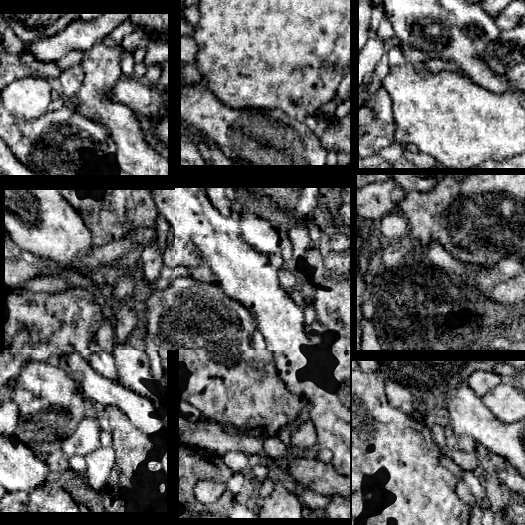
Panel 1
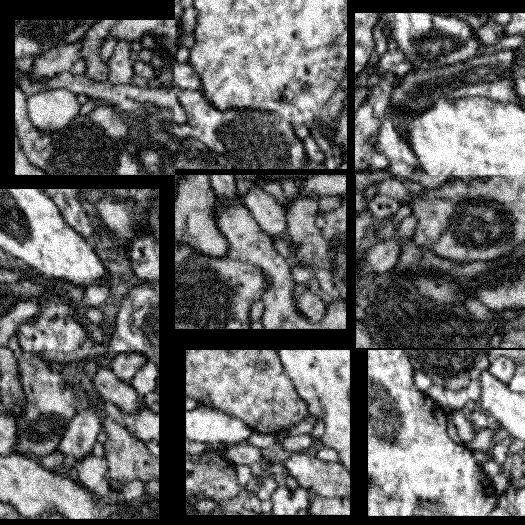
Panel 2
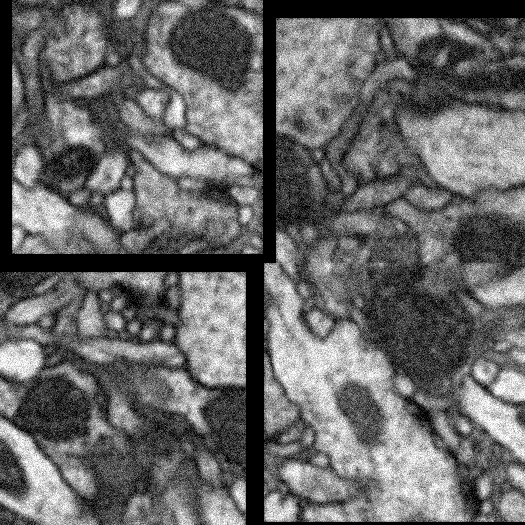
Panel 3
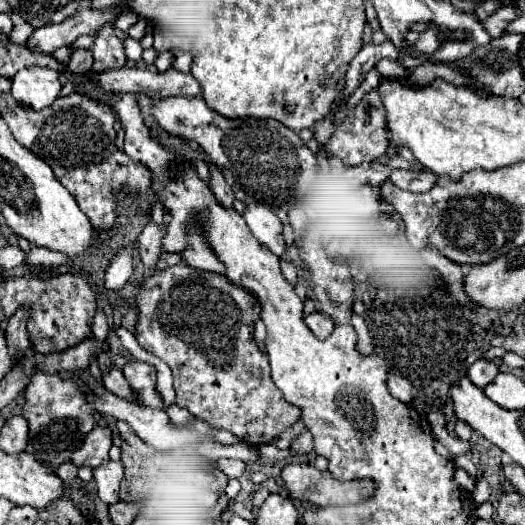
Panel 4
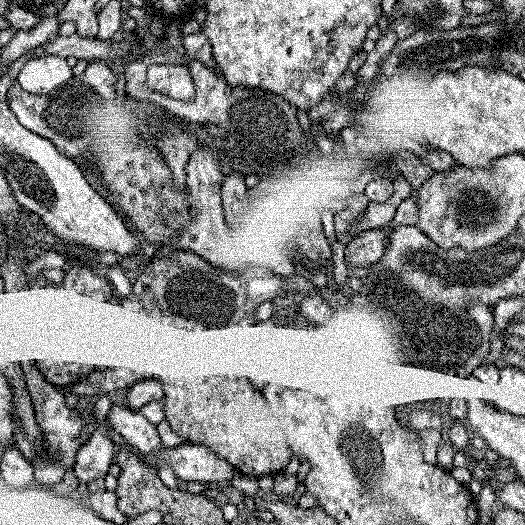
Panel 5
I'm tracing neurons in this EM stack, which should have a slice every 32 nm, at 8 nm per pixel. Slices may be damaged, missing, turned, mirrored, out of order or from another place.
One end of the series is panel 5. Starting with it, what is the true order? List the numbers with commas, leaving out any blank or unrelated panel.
5, 2, 3, 4, 1

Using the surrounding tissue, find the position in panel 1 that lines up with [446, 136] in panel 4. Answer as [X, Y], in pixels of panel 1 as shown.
[454, 128]

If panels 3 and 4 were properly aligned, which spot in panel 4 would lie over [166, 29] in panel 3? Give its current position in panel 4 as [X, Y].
[154, 301]

